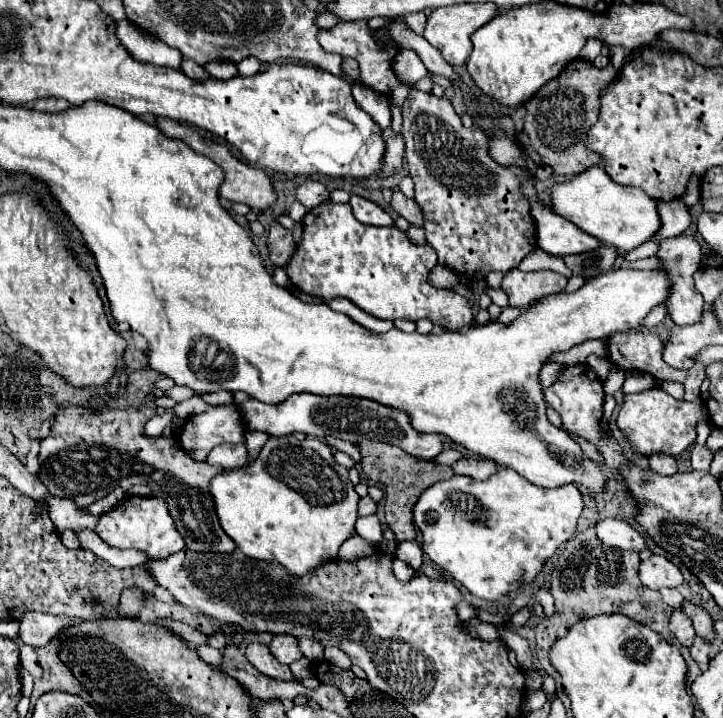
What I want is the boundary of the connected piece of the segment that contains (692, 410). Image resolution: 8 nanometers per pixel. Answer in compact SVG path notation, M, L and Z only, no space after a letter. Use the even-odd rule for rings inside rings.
M650 388L640 394L624 394L624 404L620 406L616 424L636 452L644 456L652 452L678 456L696 440L696 424L702 418L706 418L706 406L702 400L682 402L666 394L662 388Z

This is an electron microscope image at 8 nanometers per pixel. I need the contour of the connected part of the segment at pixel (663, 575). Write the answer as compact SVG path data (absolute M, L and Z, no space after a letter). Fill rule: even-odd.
M650 556L640 564L640 580L650 590L676 588L682 584L682 572L664 556Z

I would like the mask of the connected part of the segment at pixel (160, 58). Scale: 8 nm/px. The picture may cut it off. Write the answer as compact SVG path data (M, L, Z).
M130 20L118 22L116 36L124 44L124 48L130 52L130 56L136 58L138 62L146 62L154 66L170 66L170 68L178 68L182 62L180 50L170 48L162 40L142 32Z

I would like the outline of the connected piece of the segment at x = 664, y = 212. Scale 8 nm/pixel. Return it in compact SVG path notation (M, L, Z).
M682 200L660 202L658 214L660 214L660 220L662 220L662 228L654 236L654 242L662 242L664 238L680 236L692 224L690 208L686 208L686 204Z

